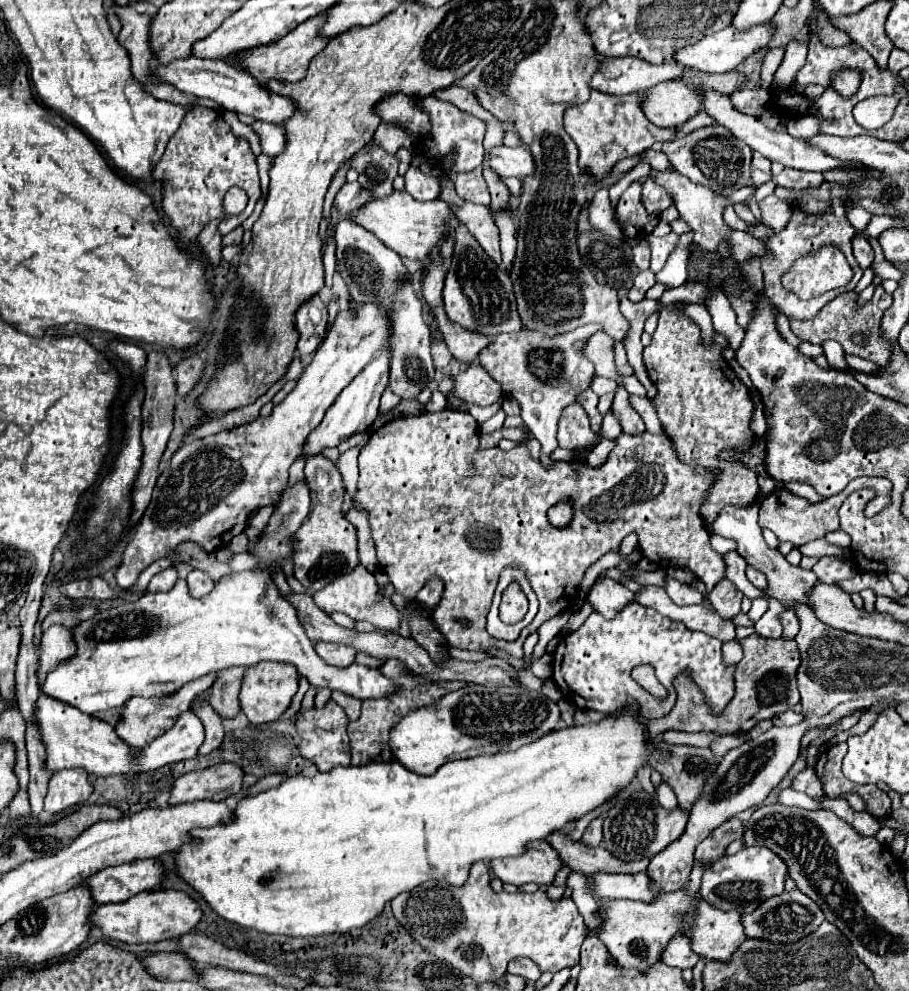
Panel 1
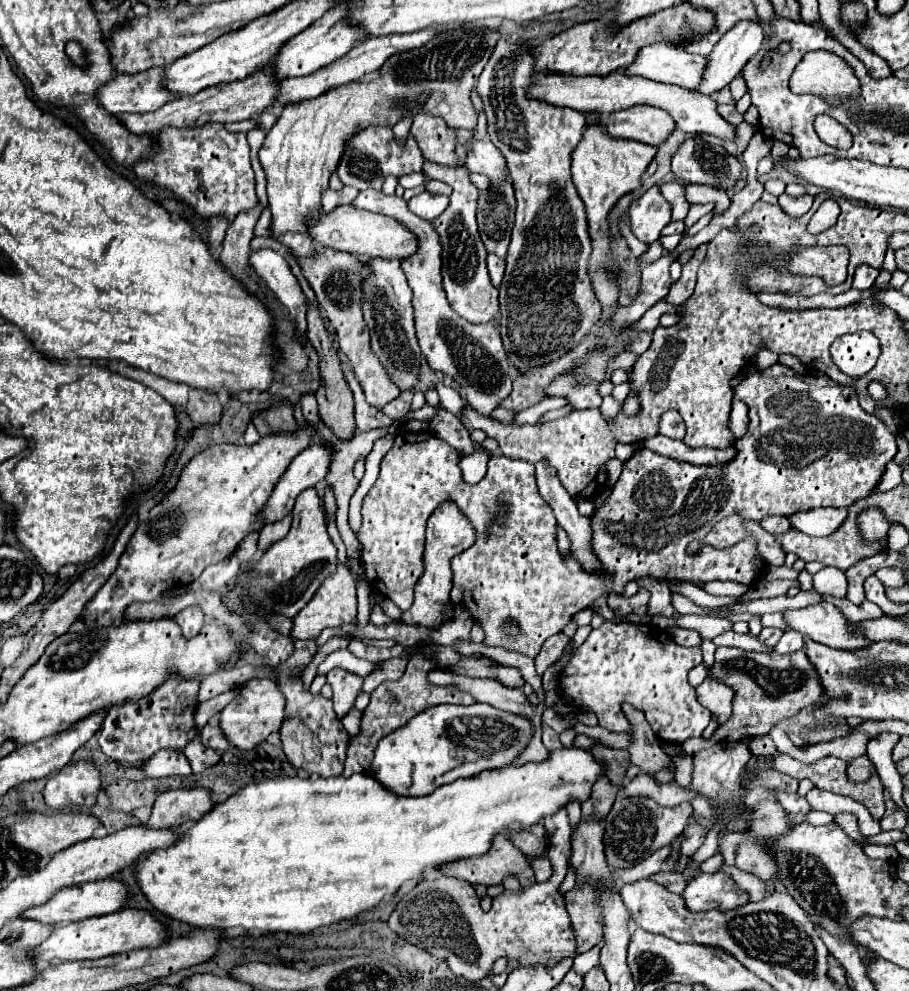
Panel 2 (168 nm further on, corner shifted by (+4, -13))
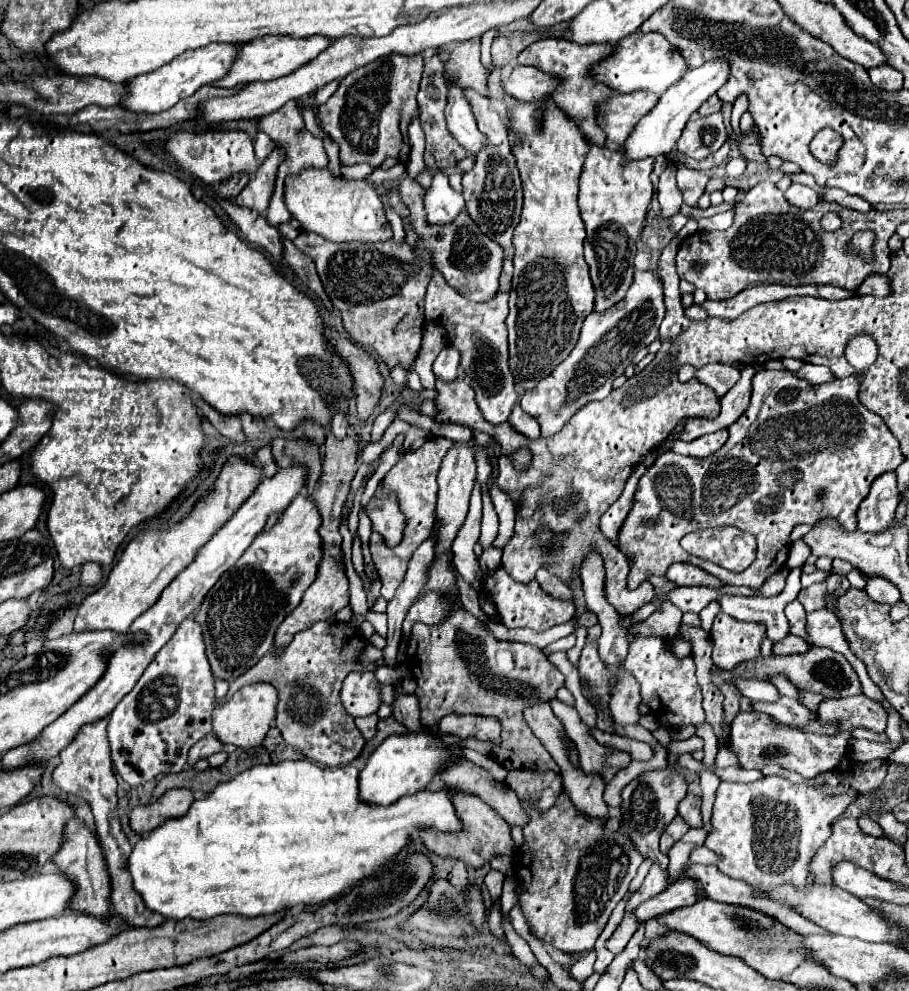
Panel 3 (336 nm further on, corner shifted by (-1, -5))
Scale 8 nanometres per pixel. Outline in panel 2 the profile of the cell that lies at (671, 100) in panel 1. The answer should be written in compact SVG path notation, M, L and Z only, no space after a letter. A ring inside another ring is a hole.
M634 106L610 114L606 120L606 130L614 138L630 138L660 146L676 130L676 124L674 118L662 108Z

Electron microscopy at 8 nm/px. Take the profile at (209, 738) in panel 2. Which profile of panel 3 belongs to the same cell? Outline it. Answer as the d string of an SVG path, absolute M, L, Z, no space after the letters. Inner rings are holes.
M205 736L203 740L199 740L197 744L193 744L193 748L189 750L189 760L187 764L193 766L197 760L201 758L209 758L215 752L221 752L223 744L219 744L219 740L215 740L215 736Z

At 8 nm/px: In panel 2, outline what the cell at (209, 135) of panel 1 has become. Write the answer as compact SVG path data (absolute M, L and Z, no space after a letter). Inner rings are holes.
M208 122L200 128L164 128L158 134L158 140L162 144L162 152L134 166L138 180L152 182L160 190L168 190L176 194L180 202L184 202L188 208L192 208L198 216L206 220L218 216L228 222L234 222L240 212L248 212L258 204L258 198L254 192L254 172L250 168L250 146L248 146L246 134L230 134L224 130L220 122Z

